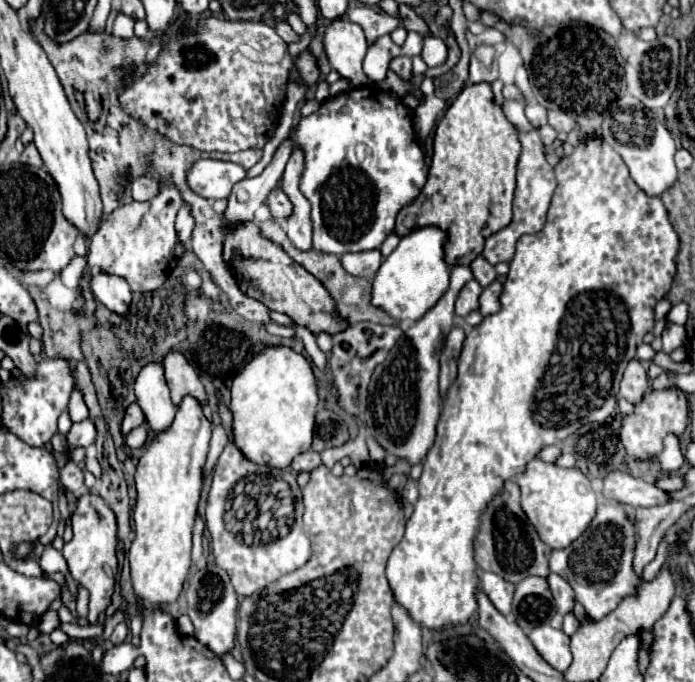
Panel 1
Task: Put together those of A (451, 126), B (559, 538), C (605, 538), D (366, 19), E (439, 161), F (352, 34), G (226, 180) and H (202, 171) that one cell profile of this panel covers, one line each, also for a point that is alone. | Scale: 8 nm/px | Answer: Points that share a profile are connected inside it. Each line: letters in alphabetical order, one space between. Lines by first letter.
A E
B
C
D
F
G H

